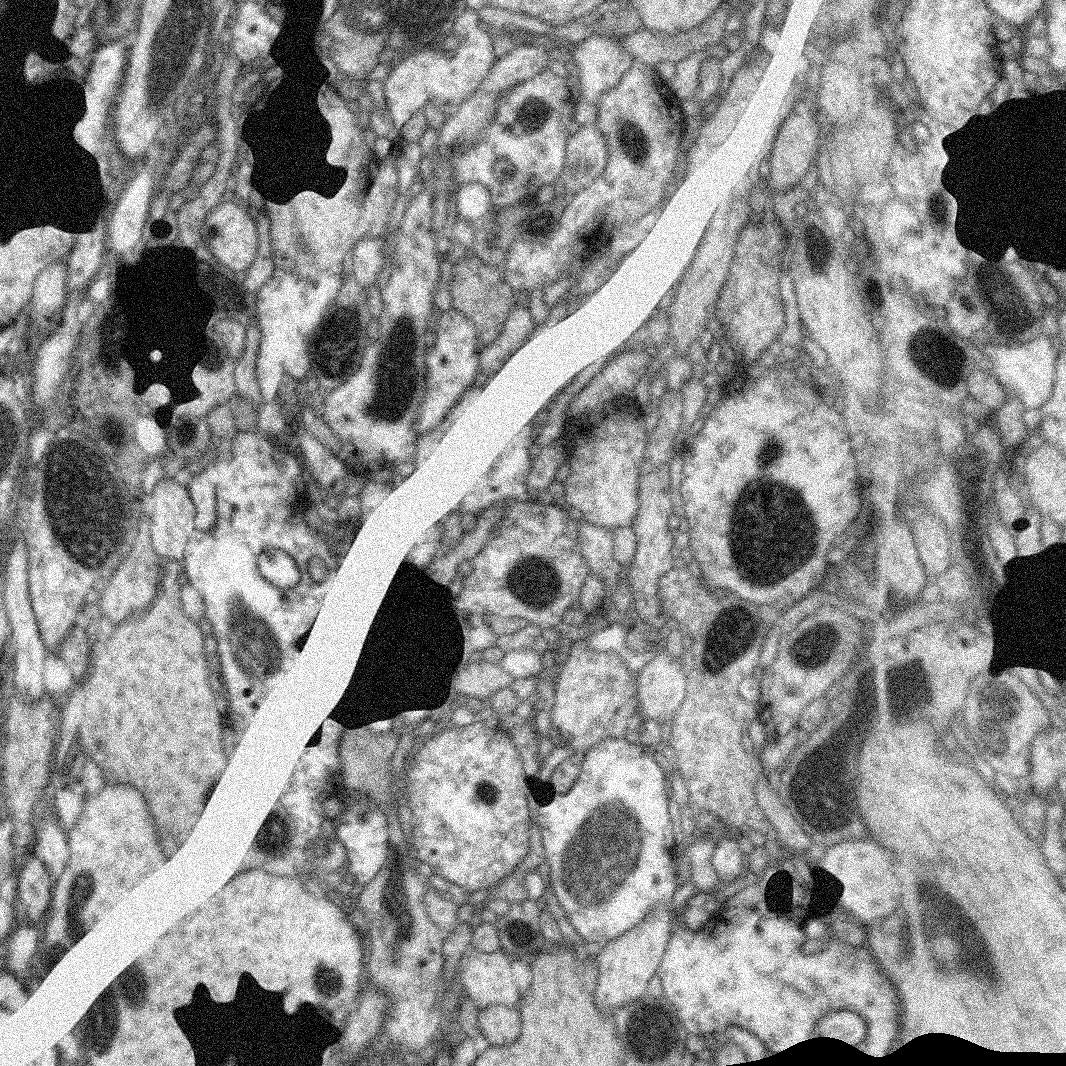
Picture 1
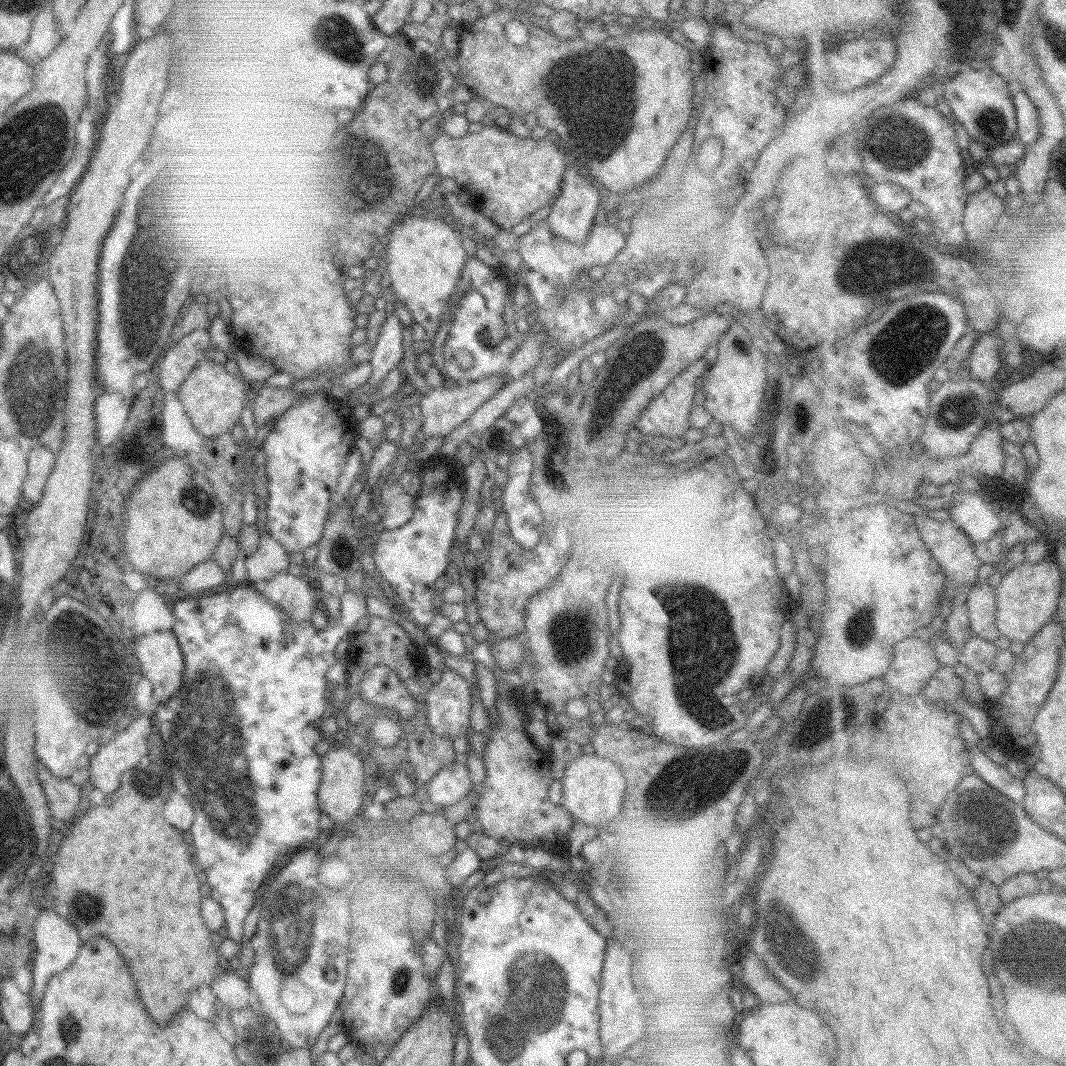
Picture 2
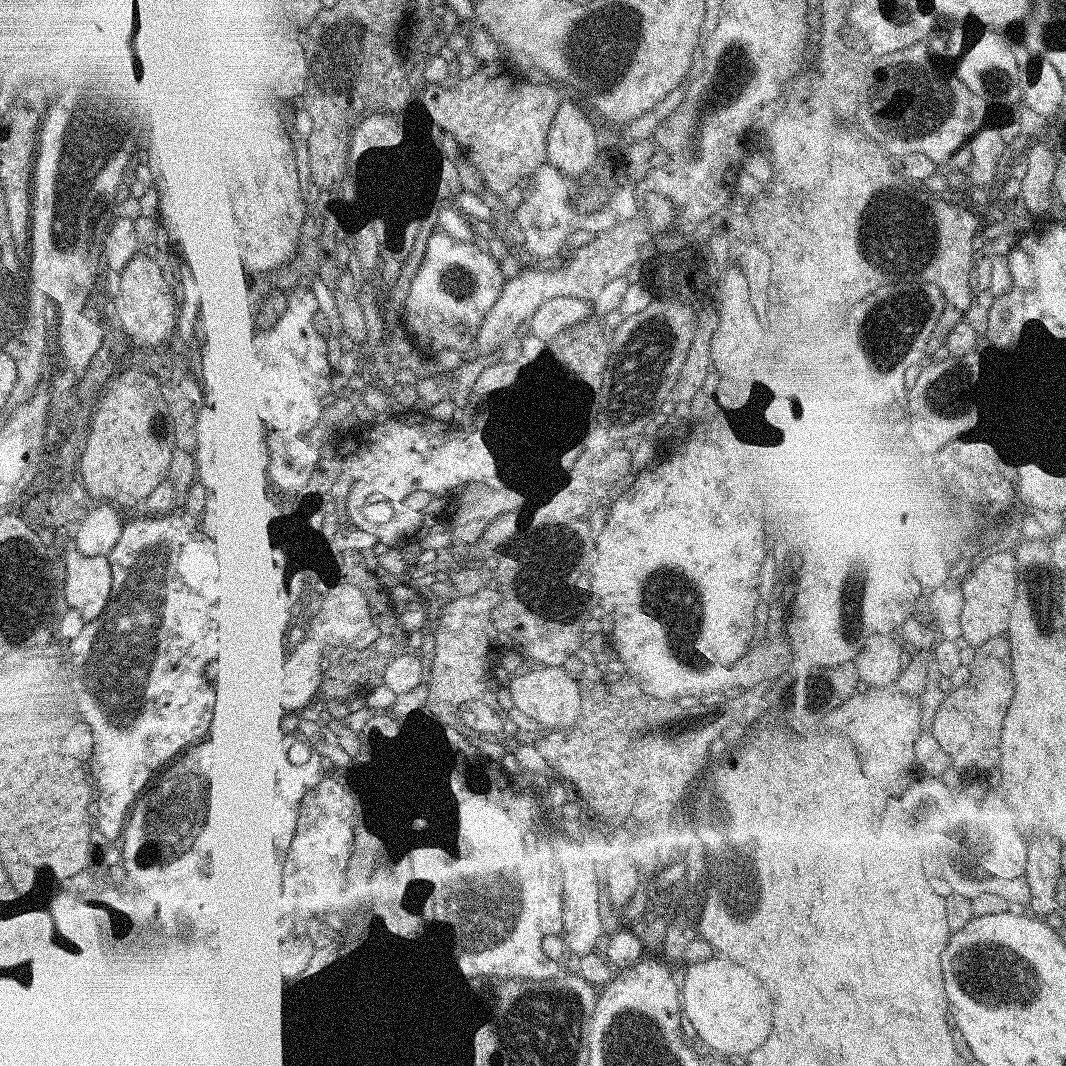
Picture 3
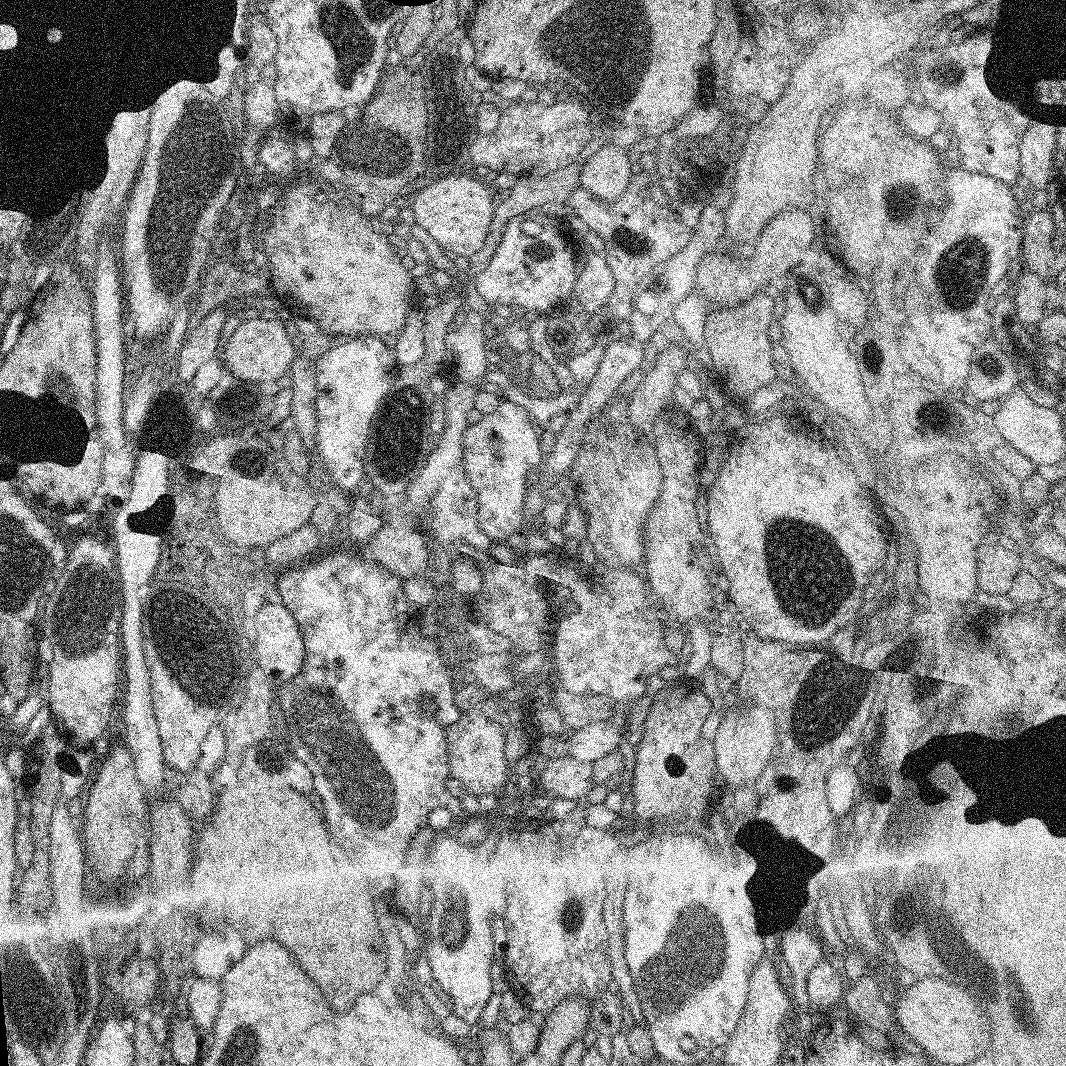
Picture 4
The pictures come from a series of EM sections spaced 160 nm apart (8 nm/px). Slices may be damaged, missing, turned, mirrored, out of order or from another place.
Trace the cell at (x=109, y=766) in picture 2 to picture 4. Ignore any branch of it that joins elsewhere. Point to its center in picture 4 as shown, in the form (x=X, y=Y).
(x=254, y=721)

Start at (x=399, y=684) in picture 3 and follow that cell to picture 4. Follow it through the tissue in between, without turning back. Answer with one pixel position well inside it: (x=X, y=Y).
(x=596, y=741)

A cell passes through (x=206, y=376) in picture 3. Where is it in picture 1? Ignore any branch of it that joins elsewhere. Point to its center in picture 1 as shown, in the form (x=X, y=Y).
(x=289, y=310)

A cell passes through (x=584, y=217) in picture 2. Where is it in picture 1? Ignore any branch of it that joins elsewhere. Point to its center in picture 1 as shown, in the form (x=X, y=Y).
(x=602, y=60)

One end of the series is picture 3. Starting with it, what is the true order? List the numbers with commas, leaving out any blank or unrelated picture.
3, 2, 4, 1

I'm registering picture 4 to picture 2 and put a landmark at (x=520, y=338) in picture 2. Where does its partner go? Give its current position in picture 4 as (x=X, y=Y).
(x=582, y=274)

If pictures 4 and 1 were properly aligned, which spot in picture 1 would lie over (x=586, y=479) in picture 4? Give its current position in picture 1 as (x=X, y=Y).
(x=569, y=434)

